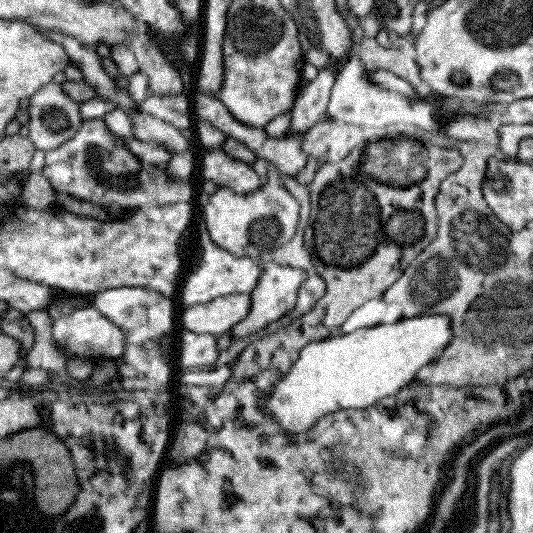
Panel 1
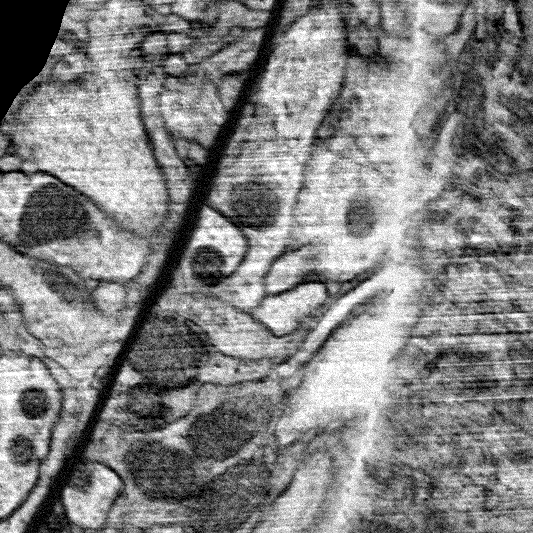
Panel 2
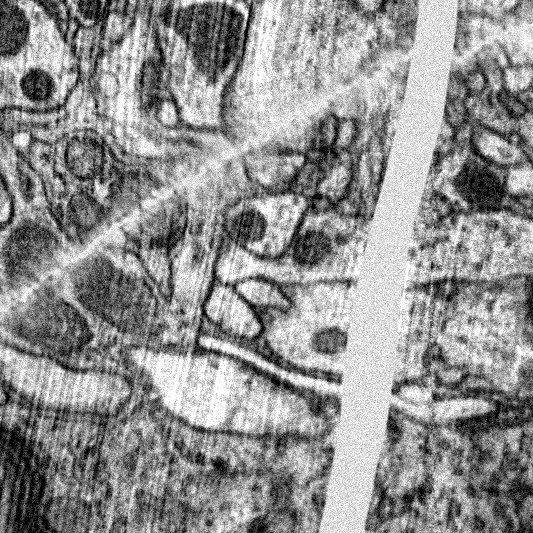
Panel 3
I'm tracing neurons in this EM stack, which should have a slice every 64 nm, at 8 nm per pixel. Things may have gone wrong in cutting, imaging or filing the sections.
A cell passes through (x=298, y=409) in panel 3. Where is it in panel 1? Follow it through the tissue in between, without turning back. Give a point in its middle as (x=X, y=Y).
(x=352, y=371)

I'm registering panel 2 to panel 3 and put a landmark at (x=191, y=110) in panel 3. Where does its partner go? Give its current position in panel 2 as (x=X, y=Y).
(x=117, y=269)

